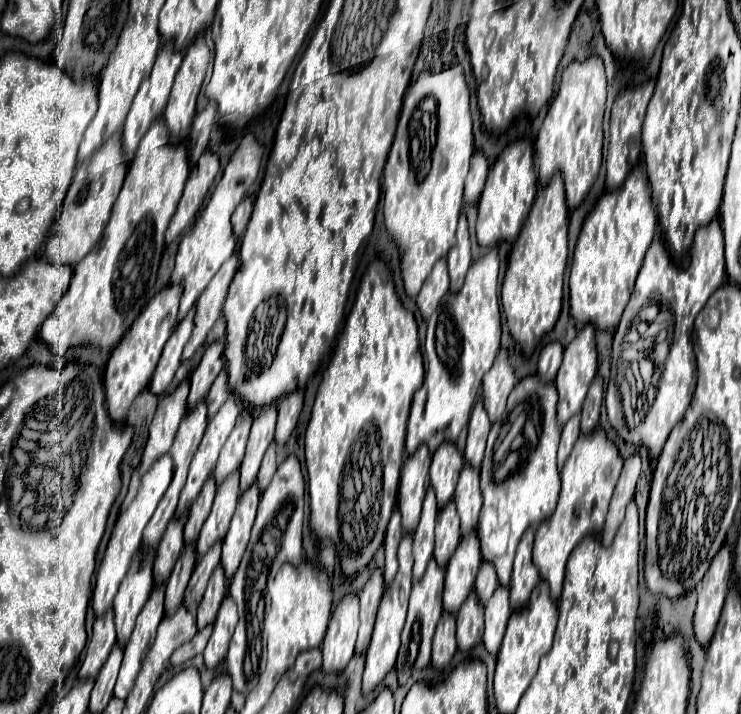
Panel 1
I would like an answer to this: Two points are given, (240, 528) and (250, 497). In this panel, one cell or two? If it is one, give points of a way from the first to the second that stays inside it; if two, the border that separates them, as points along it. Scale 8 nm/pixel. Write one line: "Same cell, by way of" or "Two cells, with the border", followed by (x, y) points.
Same cell, by way of (241, 528), (245, 520)

